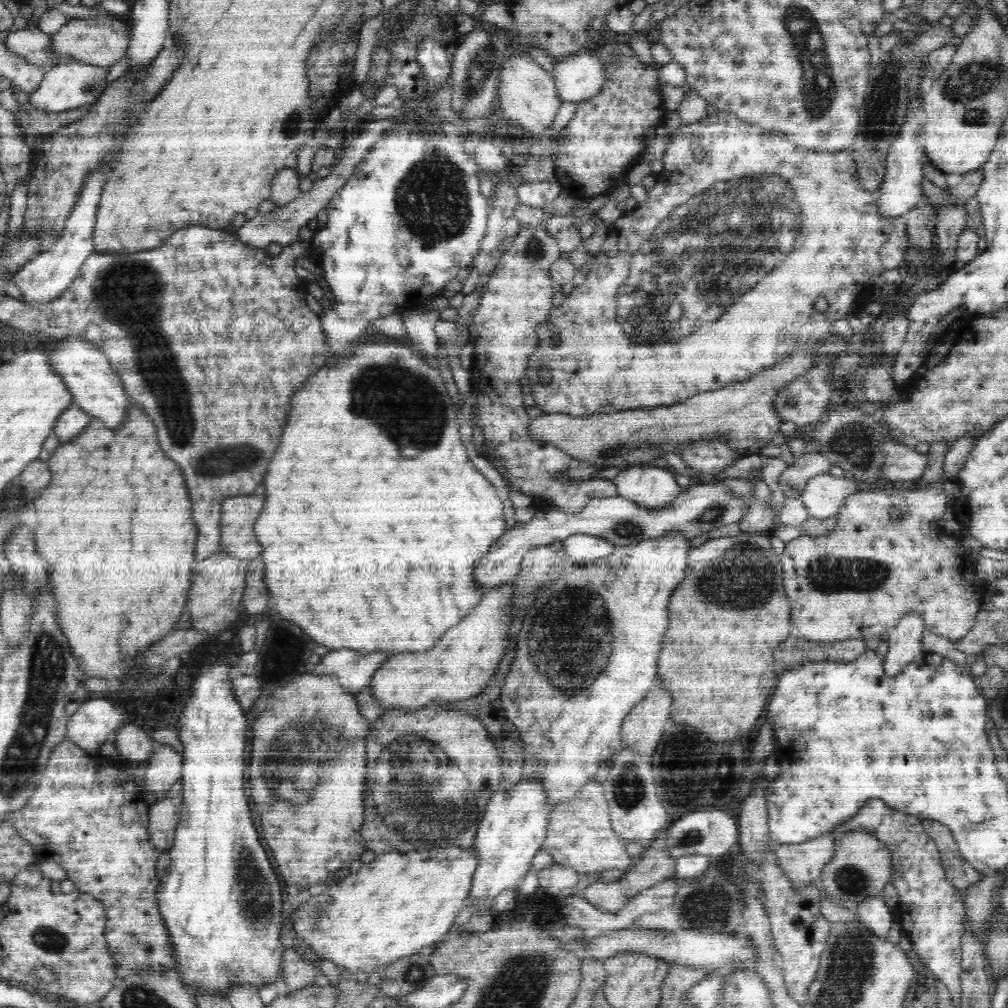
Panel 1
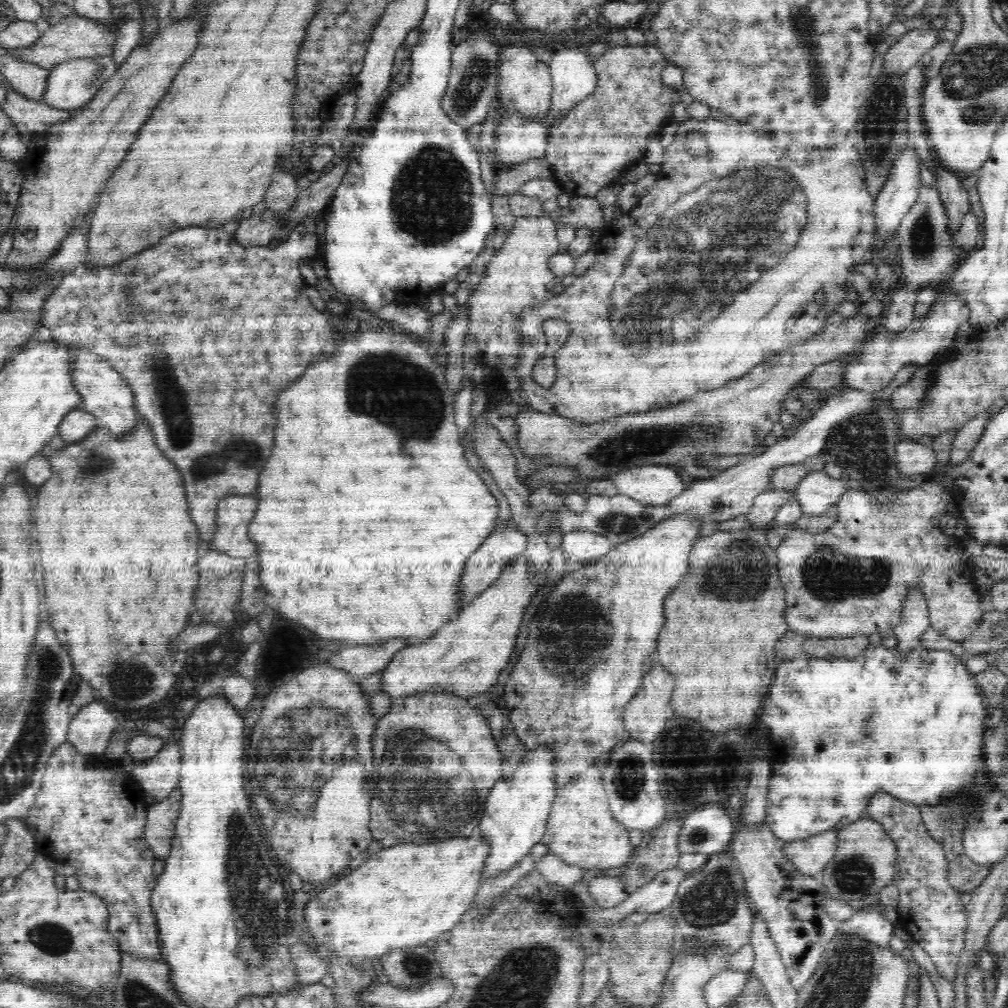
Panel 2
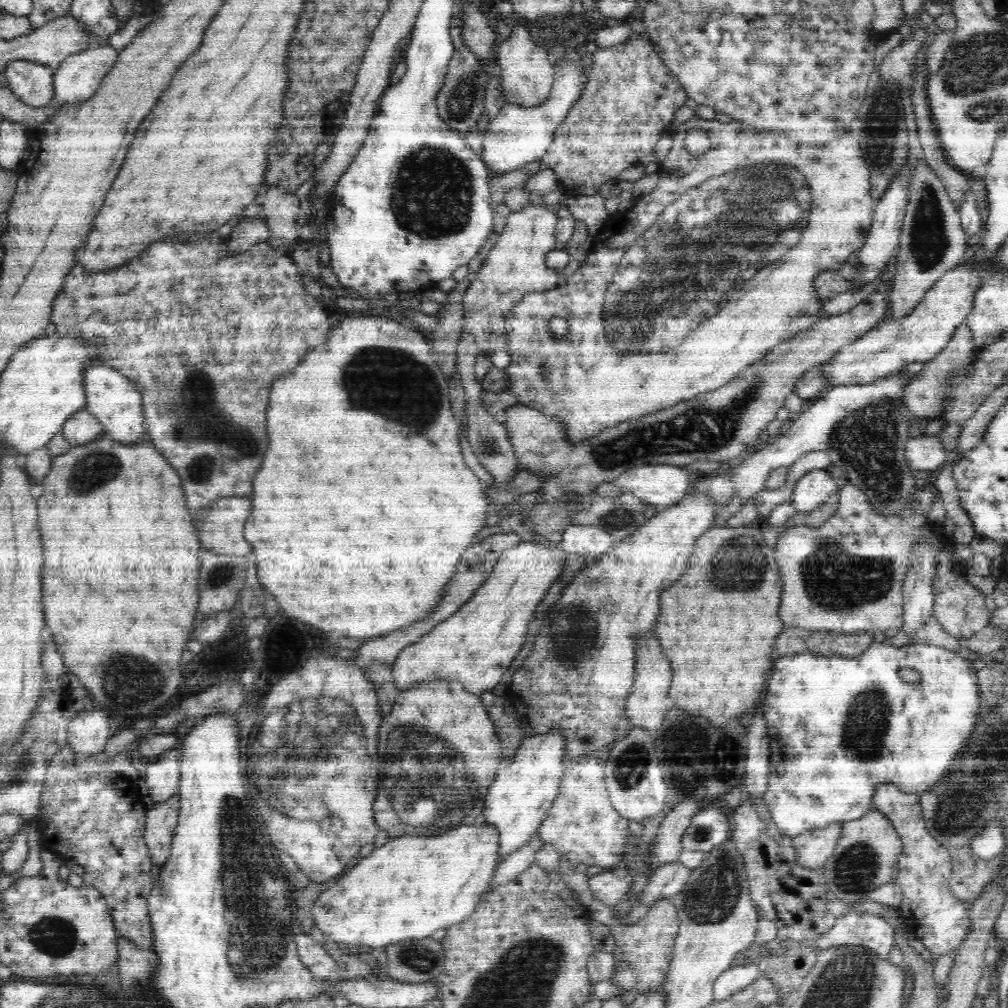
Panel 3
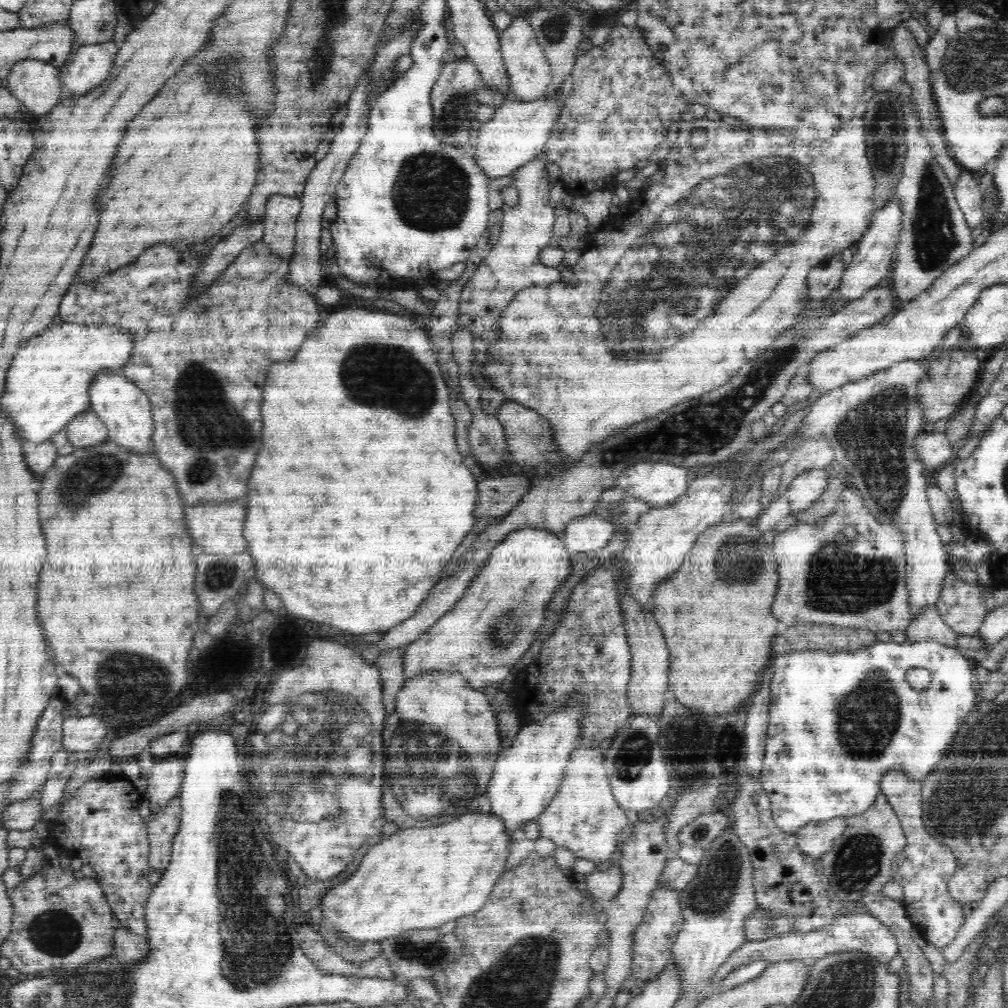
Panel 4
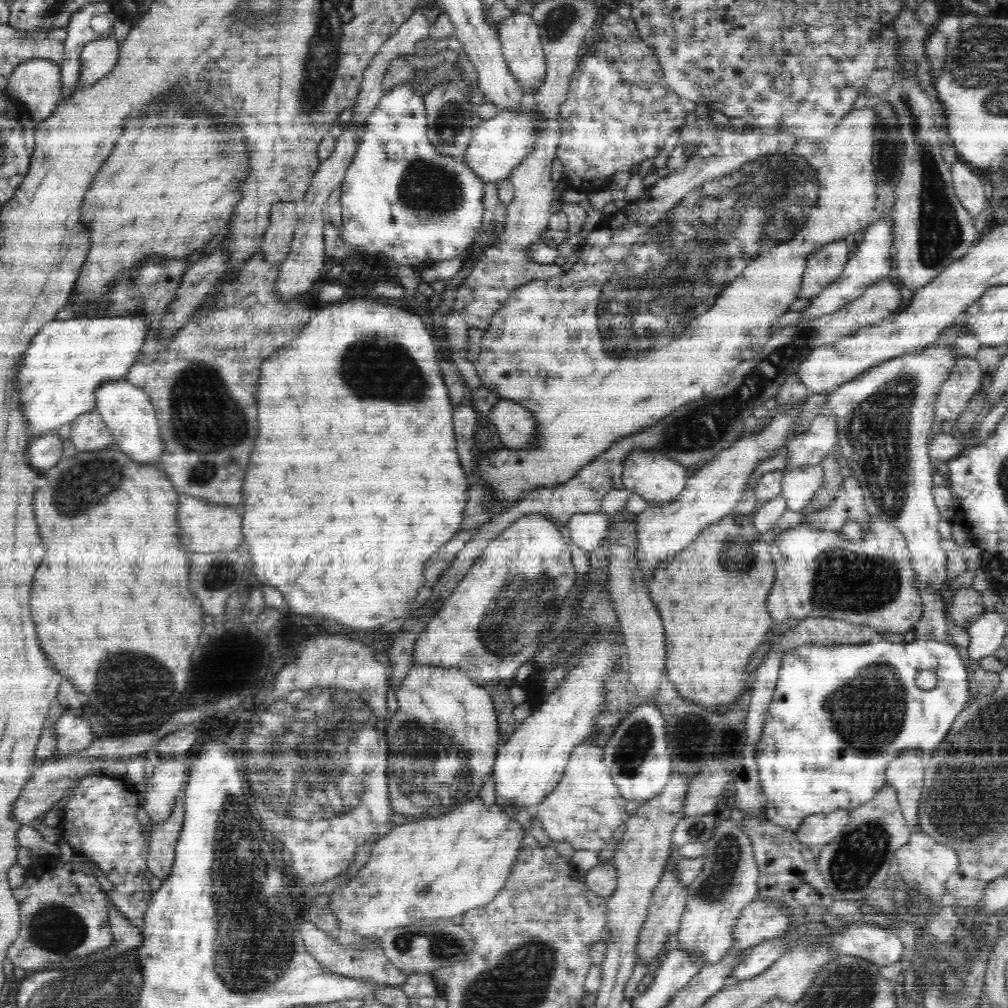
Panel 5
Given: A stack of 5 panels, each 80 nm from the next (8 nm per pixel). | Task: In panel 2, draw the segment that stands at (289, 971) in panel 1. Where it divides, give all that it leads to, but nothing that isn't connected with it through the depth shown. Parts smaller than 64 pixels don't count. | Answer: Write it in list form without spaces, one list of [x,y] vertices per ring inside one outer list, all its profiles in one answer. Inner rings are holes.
[[[299,942],[288,948],[293,967],[296,969],[297,984],[311,985],[320,983],[322,977],[329,972],[324,959],[318,957],[316,951]]]

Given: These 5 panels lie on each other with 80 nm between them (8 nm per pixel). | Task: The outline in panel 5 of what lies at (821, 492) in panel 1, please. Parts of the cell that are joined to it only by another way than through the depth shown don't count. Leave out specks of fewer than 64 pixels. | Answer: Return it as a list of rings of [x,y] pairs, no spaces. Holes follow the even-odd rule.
[[[821,465],[789,468],[782,467],[781,495],[792,512],[804,512],[810,500],[824,484]]]

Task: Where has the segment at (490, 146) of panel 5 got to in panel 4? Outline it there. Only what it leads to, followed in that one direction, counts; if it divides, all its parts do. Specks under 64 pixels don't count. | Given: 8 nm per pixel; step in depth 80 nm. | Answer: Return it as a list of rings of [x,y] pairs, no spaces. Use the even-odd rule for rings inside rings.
[[[570,85],[562,91],[546,95],[541,102],[518,102],[506,100],[502,106],[495,109],[492,118],[481,124],[477,141],[471,148],[476,164],[489,179],[504,178],[513,175],[515,170],[534,160],[542,150],[545,150],[552,129],[558,122],[562,102],[570,92]]]

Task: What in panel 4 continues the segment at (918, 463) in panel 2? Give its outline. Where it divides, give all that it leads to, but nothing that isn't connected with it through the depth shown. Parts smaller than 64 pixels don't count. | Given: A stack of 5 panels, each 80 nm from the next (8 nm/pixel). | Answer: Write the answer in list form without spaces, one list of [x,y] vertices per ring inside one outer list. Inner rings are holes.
[[[928,431],[915,438],[916,457],[926,469],[941,469],[956,455],[957,445],[950,445],[943,432]]]

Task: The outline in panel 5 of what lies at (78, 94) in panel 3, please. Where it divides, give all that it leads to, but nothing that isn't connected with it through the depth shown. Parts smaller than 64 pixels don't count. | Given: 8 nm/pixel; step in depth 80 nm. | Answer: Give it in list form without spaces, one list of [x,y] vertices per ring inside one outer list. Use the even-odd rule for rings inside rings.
[[[109,36],[84,45],[80,55],[80,88],[96,84],[112,72],[119,57],[119,48],[120,42]]]

